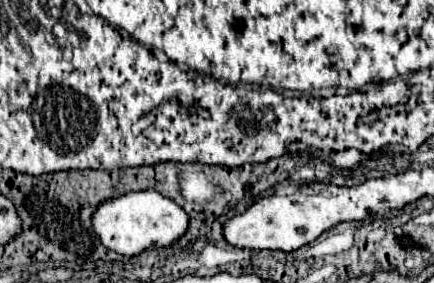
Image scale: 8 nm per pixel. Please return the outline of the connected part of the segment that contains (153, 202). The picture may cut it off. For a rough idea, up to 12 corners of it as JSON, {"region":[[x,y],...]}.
{"region":[[154,189],[98,205],[102,245],[120,255],[168,247],[188,215]]}

